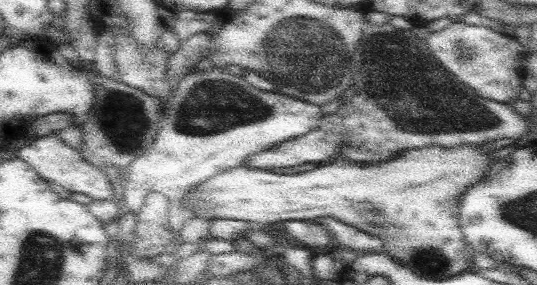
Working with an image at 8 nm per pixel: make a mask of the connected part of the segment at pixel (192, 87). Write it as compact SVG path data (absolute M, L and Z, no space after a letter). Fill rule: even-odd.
M217 65L185 75L164 109L154 142L126 169L119 221L127 211L137 214L148 194L163 191L171 203L171 225L183 227L182 198L192 187L224 171L247 166L250 157L319 128L321 117L325 115L319 105L261 91Z

